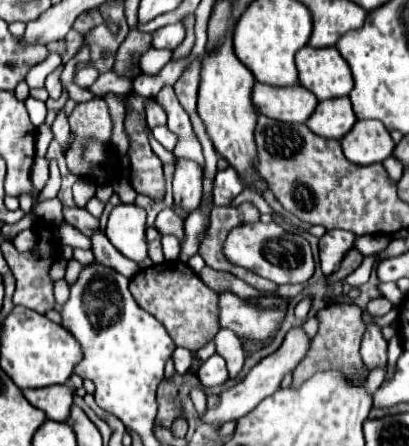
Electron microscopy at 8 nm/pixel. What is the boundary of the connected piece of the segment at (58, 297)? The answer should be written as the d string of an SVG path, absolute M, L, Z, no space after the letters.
M65 279L54 281L54 297L58 304L64 305L69 298L69 293L69 285Z

